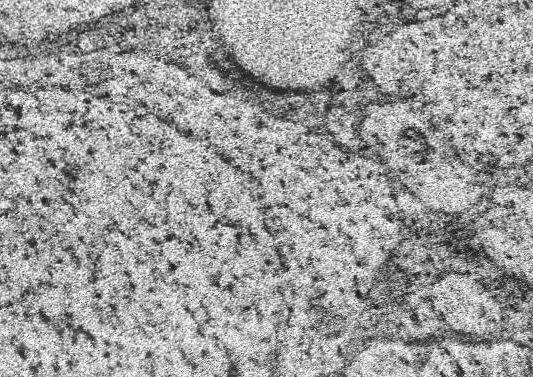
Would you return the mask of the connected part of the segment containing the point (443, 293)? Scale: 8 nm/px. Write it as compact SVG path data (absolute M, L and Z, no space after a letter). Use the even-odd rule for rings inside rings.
M462 273L444 275L430 293L436 315L452 327L456 333L466 337L495 337L502 329L503 311L500 302L486 287L472 281Z

